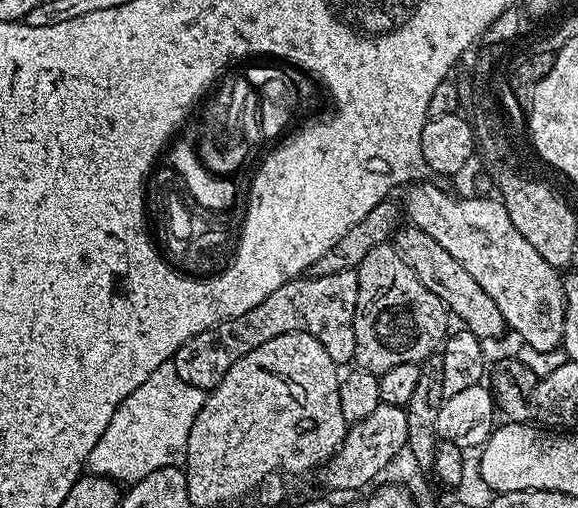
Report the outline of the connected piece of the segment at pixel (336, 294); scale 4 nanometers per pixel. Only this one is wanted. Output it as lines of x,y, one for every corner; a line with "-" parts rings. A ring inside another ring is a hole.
356,269
341,270
340,273
328,274
325,277
313,277
304,274
294,280
285,282
265,298
265,302
257,302
253,310
241,314
232,320
222,320
216,328
205,330
189,342
185,342
175,351
173,361
177,374
182,382
210,390
221,382
221,378
249,350
257,350
261,342
269,342
269,338
277,338
277,334
293,334
304,332
313,334
317,342
329,350
329,358
337,366
351,364
355,359
357,338
355,337
355,311
357,310
357,290
359,289
359,273

